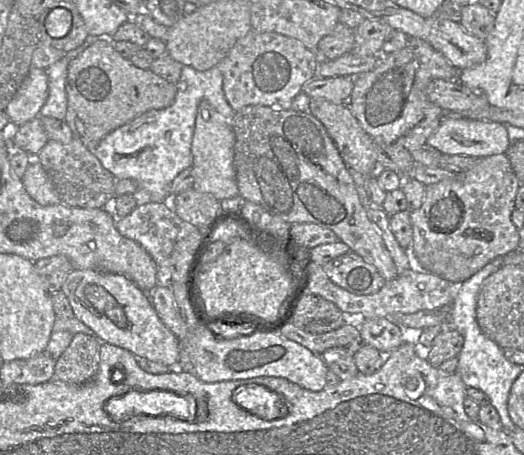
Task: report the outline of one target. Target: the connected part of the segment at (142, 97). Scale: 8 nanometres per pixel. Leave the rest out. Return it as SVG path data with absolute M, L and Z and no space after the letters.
M100 39L70 62L66 93L68 105L65 122L71 128L74 137L94 151L105 136L137 116L149 110L169 107L176 98L177 89L175 84L169 83L151 70L143 70L133 65L130 60L124 58L115 50L110 39Z

